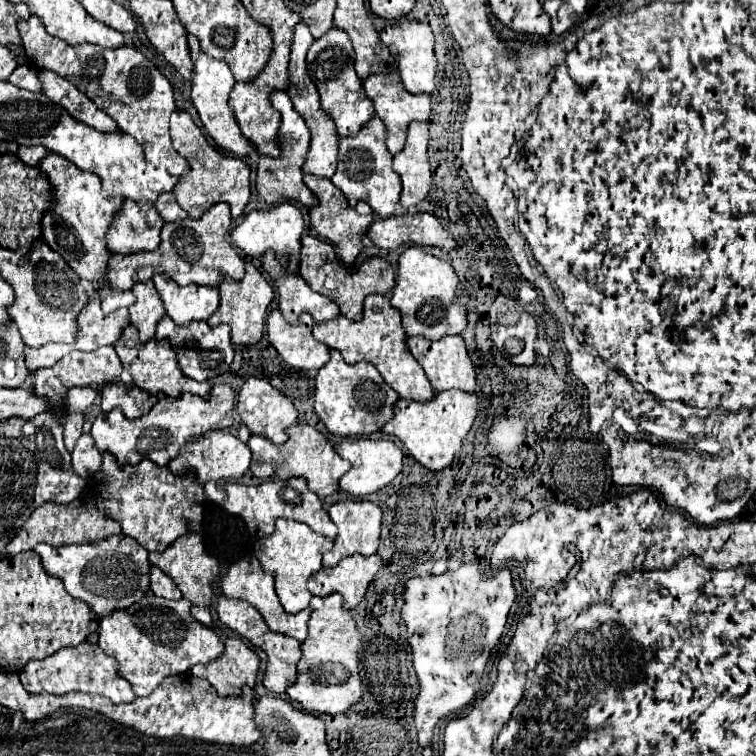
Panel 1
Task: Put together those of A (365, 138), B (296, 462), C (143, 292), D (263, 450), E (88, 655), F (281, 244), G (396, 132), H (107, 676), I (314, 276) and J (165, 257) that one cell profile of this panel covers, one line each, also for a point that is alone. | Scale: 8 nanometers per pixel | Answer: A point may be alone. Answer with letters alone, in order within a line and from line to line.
A
B D
C
E H
F
G
I
J

